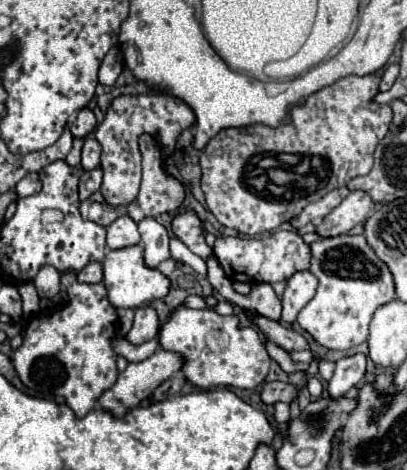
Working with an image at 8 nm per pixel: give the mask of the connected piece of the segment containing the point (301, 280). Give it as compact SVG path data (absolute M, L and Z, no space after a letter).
M304 270L304 272L296 272L284 290L282 296L282 322L294 322L296 314L310 302L310 298L316 294L318 288L318 280L316 276L312 276L312 272Z

